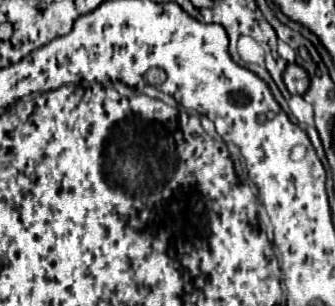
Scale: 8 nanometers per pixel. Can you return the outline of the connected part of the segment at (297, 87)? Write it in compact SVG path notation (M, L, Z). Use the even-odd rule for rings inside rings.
M287 64L283 72L283 80L291 94L303 94L309 88L309 76L305 68L301 68L299 64Z

